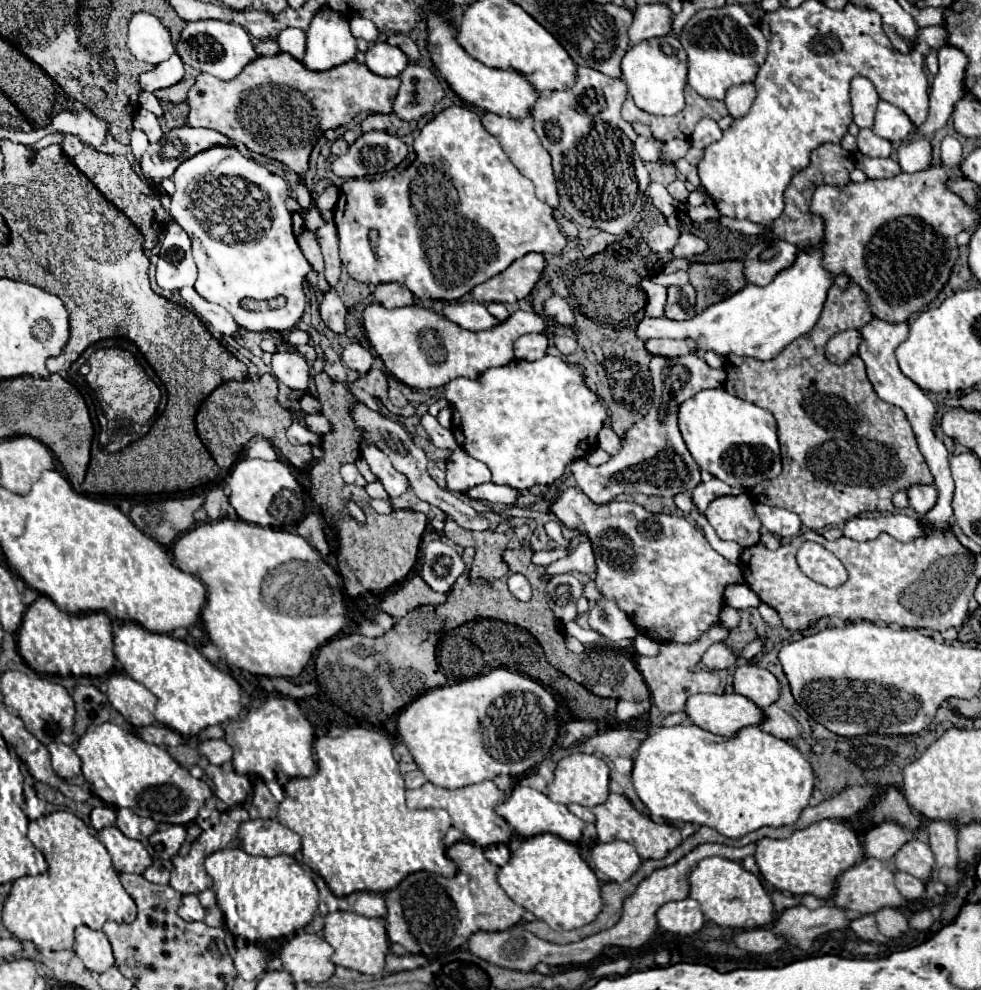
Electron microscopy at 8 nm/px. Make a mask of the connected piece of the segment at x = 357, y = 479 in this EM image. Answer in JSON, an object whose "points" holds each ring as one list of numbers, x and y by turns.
{"points":[[344,464,340,468,340,476,344,478,344,482,348,484,356,484,356,486,366,486,366,480,362,478,362,474,358,472,356,464]]}

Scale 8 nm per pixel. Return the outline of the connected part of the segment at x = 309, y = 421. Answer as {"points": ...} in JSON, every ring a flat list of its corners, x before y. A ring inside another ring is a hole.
{"points":[[306,414,306,426,316,432,316,434,328,434,328,430,332,430,332,426,328,426,328,420,322,414]]}

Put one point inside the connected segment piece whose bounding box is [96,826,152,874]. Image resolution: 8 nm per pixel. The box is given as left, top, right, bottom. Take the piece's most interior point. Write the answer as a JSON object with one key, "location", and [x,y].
{"location":[128,855]}

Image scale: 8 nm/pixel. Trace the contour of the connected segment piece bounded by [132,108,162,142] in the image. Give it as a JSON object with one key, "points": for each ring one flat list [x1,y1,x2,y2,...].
{"points":[[144,108,136,112,132,124,134,124,134,128,142,130,142,132,148,136,150,142,158,142,158,140,162,138,162,130,160,130,160,124,158,124,156,116,154,116,152,112,144,110]]}

